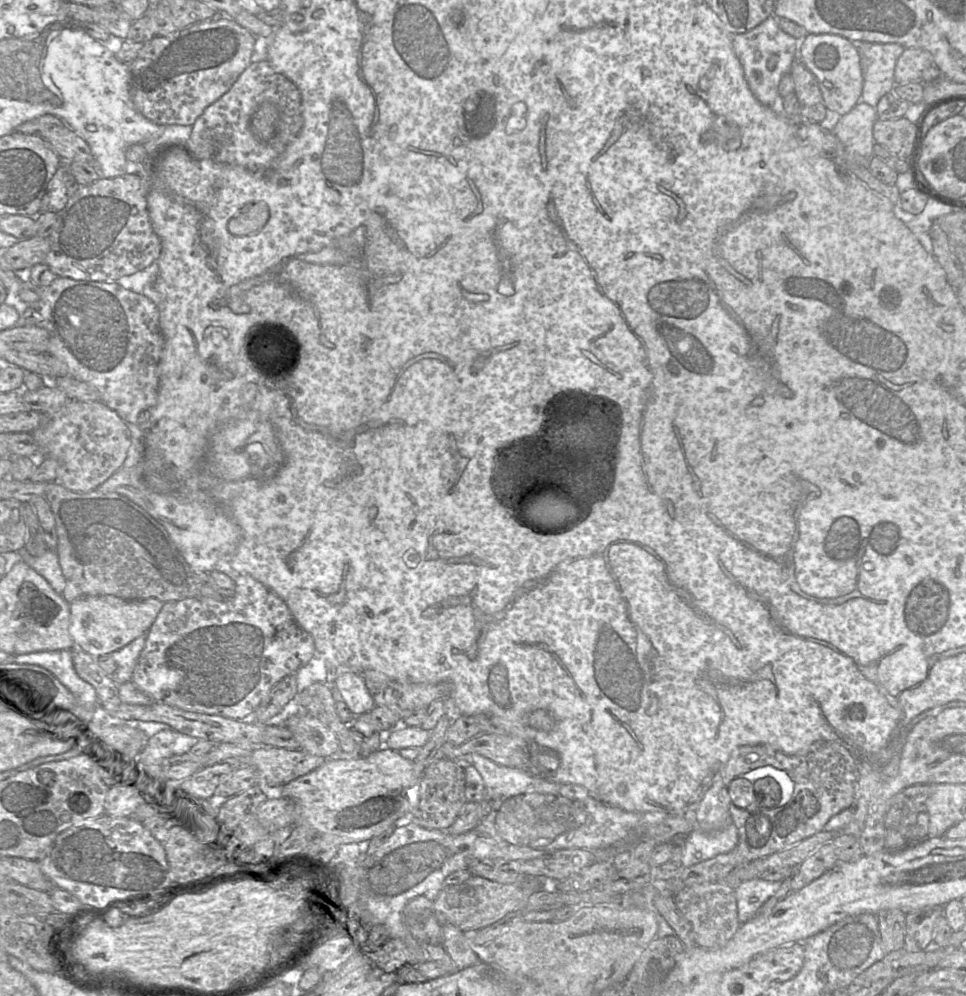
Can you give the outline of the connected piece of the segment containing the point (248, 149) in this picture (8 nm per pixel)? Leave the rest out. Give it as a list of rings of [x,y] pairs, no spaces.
[[[268,61],[252,62],[232,87],[208,106],[192,125],[187,143],[189,154],[199,160],[241,166],[253,172],[264,172],[288,149],[303,128],[302,96],[298,87],[276,71]]]

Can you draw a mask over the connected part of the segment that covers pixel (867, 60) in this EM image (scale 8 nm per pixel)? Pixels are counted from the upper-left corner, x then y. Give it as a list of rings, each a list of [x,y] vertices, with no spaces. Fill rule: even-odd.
[[[853,42],[860,55],[860,66],[863,76],[863,90],[861,101],[876,107],[883,95],[894,88],[894,72],[898,58],[904,51],[904,47],[896,43],[871,43]]]

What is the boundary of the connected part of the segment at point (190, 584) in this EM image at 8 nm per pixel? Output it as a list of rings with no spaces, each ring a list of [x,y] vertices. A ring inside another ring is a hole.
[[[49,482],[46,496],[55,516],[57,554],[66,581],[63,598],[71,604],[84,596],[113,595],[125,600],[156,598],[163,603],[191,597],[225,598],[218,592],[209,573],[195,573],[172,541],[164,526],[142,507],[116,492],[75,492],[60,482]]]

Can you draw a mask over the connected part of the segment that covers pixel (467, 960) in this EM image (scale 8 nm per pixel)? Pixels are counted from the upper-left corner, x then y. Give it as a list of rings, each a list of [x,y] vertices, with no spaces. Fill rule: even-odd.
[[[452,924],[442,925],[442,946],[458,970],[478,961],[476,945],[470,934]]]

